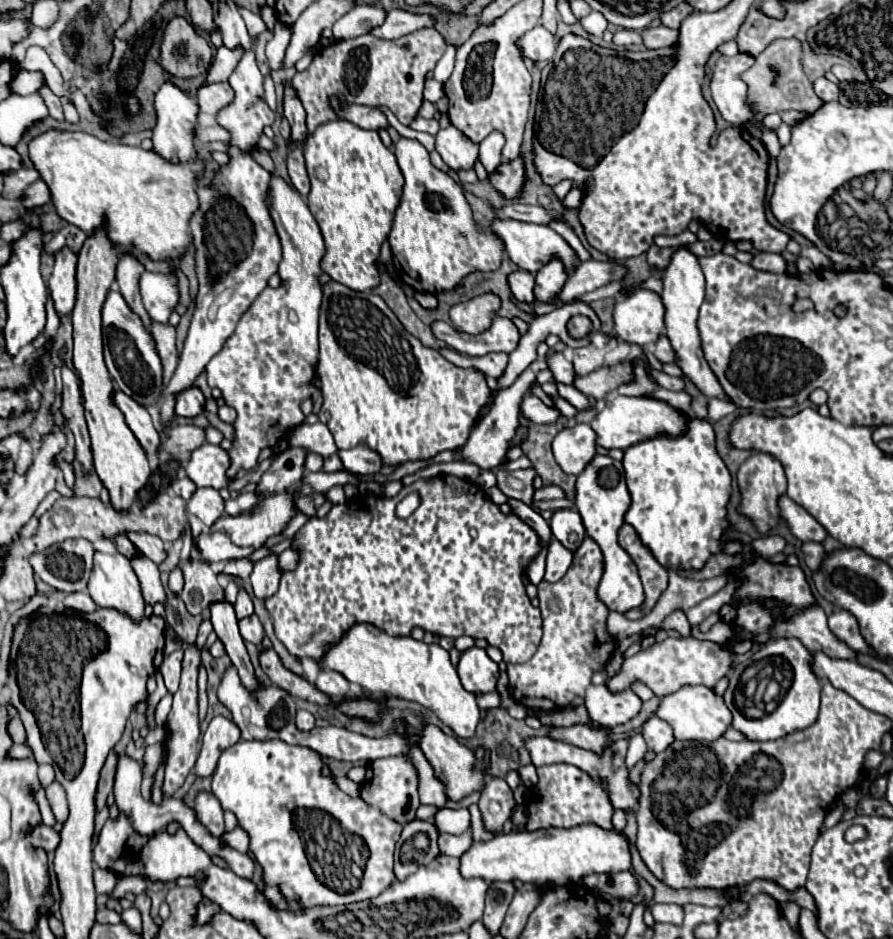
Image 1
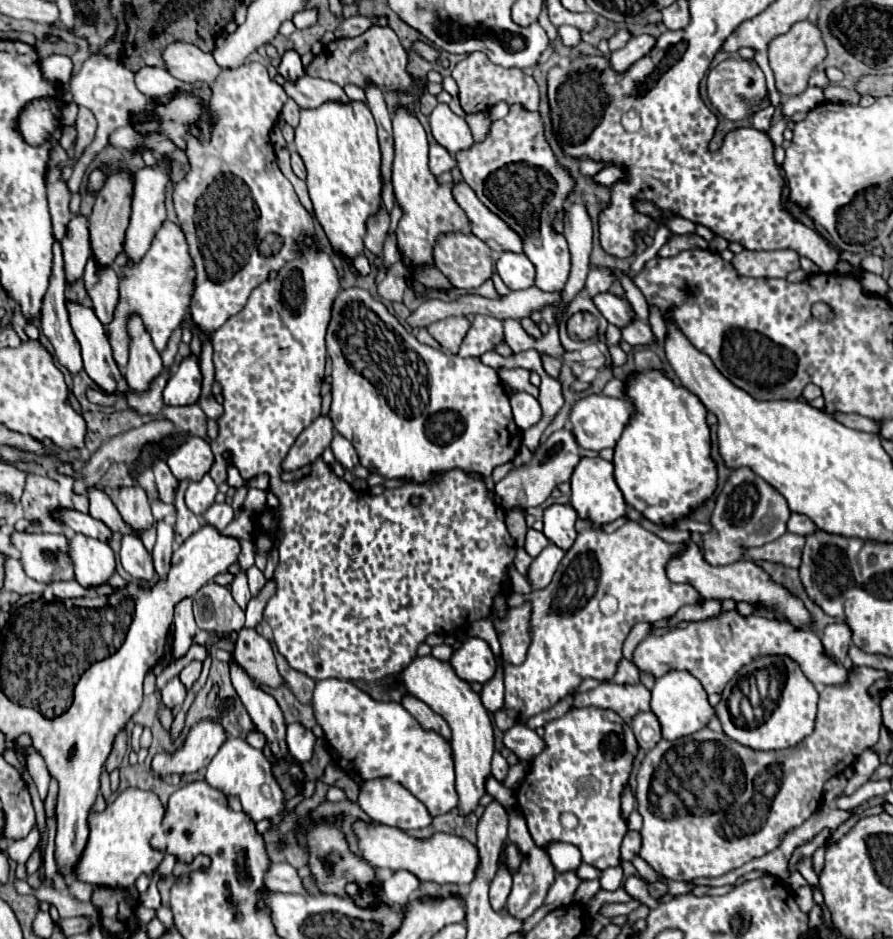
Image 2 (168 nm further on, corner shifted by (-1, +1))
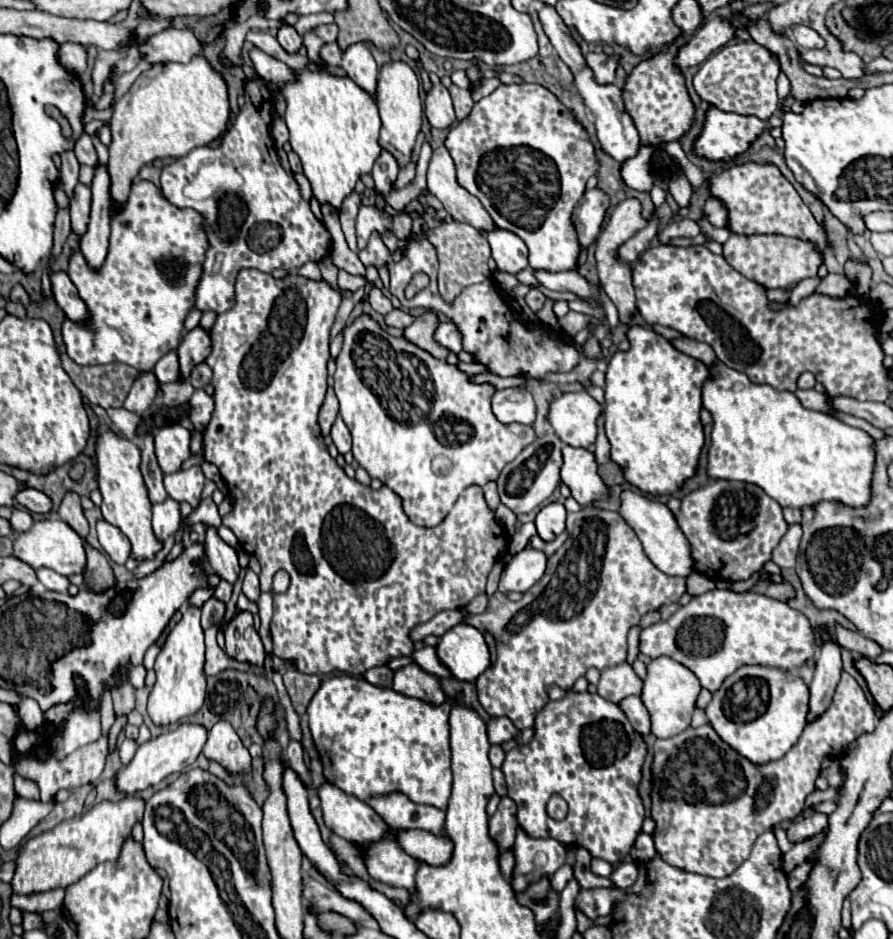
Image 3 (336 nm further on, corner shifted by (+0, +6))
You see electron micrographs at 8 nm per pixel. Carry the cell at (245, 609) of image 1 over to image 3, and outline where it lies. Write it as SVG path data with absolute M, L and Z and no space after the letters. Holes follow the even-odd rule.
M208 527L206 535L202 539L204 543L204 553L206 553L206 561L208 567L212 567L212 571L220 577L226 579L228 583L236 583L240 567L238 567L238 555L236 551L226 545L220 537L216 527Z

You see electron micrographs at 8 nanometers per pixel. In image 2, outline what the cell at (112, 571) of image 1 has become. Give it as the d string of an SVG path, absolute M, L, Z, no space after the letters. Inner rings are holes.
M83 534L69 536L69 542L77 582L83 588L97 588L107 584L109 578L117 572L117 558L113 548Z

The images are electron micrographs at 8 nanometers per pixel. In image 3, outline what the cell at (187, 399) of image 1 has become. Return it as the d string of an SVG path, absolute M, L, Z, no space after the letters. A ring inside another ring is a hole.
M194 327L188 331L178 347L178 357L180 357L180 379L188 379L190 371L202 363L210 355L210 331L204 327Z

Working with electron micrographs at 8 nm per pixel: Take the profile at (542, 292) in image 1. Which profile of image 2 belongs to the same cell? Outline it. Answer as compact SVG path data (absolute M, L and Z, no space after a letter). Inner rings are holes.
M511 106L503 120L491 124L491 132L481 144L473 144L471 150L463 150L455 154L455 158L465 182L473 188L477 198L523 238L525 256L537 268L535 286L543 292L561 290L567 282L571 260L565 238L553 230L553 220L563 208L573 180L557 166L543 138L539 112Z

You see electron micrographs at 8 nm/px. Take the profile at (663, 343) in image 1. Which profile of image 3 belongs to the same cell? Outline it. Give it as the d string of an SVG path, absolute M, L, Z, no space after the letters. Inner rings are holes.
M628 197L624 201L620 201L612 215L610 215L610 221L606 223L604 231L598 235L596 239L596 265L598 265L598 277L600 277L600 285L604 287L606 295L614 301L614 305L618 307L618 313L620 313L620 321L622 323L628 323L632 313L636 311L634 309L634 287L632 287L632 267L628 263L624 263L620 257L618 257L618 247L624 245L636 231L644 229L648 225L648 221L642 217L642 205L638 199L634 197Z

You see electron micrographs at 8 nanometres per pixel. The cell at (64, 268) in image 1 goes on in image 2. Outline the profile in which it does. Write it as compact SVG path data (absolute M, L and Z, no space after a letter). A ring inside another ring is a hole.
M75 216L69 222L67 234L61 242L61 248L63 248L63 262L65 262L65 280L71 286L71 284L75 284L77 280L83 278L85 264L91 256L89 230L85 226L83 216Z

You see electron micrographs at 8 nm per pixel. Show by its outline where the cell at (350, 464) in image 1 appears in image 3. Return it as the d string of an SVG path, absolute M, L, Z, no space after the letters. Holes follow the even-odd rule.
M338 415L336 417L336 421L334 421L334 425L332 425L332 441L334 441L334 445L338 447L338 451L344 455L344 453L348 453L350 451L350 447L352 447L352 439L350 439L350 431L348 431L348 427L346 427L346 423L342 421L342 417Z

